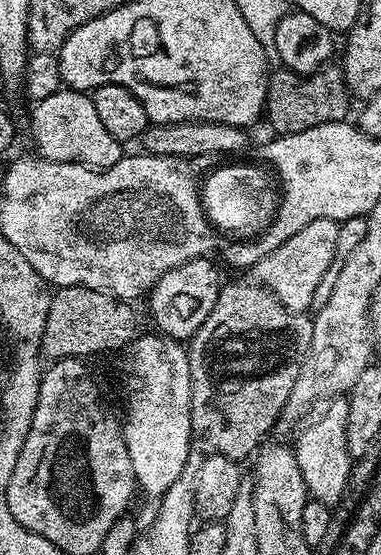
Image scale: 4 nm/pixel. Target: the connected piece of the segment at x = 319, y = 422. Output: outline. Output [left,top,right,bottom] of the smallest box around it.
[293,395,353,507]

